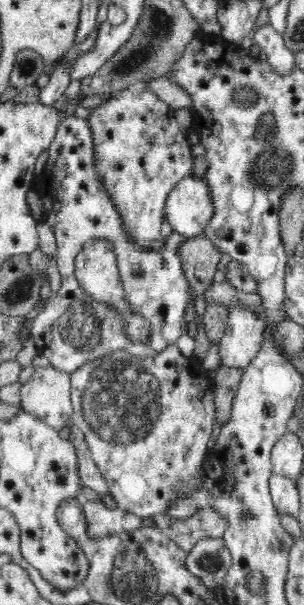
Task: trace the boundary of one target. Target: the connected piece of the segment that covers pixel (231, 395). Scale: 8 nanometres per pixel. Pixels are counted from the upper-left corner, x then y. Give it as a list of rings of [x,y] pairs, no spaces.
[[[220,365],[216,369],[213,391],[215,392],[215,419],[222,426],[230,418],[243,369],[232,369]]]

